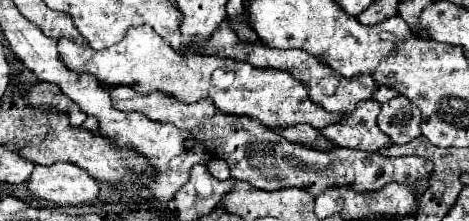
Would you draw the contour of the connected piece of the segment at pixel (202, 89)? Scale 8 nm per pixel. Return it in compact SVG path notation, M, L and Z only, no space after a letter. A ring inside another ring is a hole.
M130 27L124 39L108 49L94 51L88 45L78 45L70 39L58 39L58 51L62 63L76 73L94 75L108 87L128 85L140 95L160 91L180 103L196 103L200 99L212 99L222 113L246 115L258 119L268 127L286 127L296 123L308 123L314 129L322 129L342 119L340 113L328 113L308 99L304 83L296 81L288 71L258 69L246 61L236 61L218 55L178 53L166 43L154 29Z

